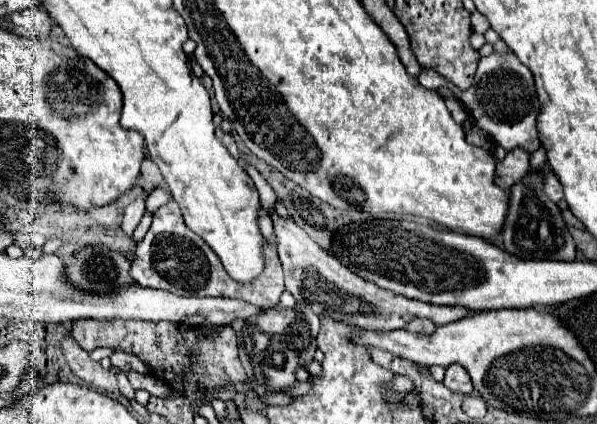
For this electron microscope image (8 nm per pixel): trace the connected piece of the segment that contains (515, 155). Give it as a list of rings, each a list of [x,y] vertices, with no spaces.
[[[520,148],[510,150],[506,158],[496,164],[496,186],[510,190],[512,184],[518,184],[530,168],[528,158],[530,154],[526,150],[520,150]]]

